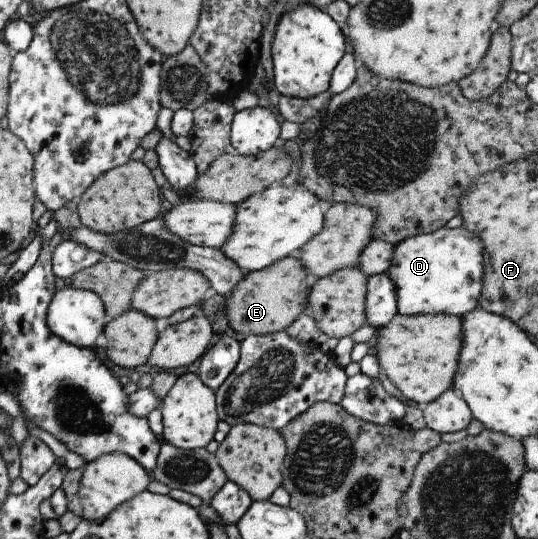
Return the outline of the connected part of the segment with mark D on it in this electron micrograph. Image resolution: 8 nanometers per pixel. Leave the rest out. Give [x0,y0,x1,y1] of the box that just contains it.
[385,227,484,317]

